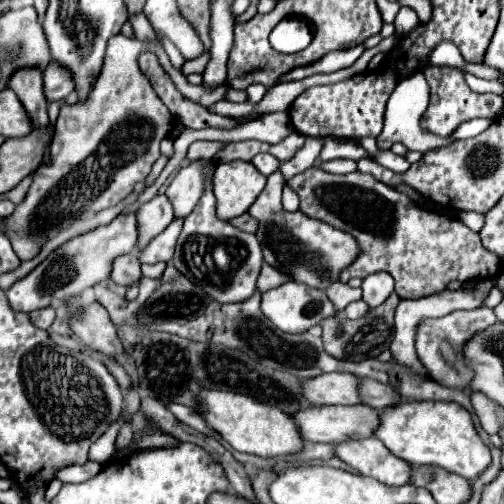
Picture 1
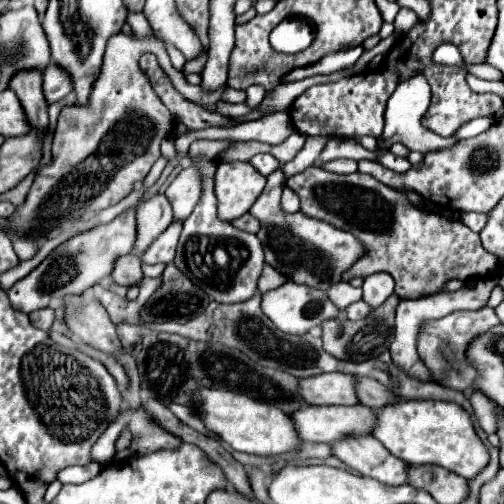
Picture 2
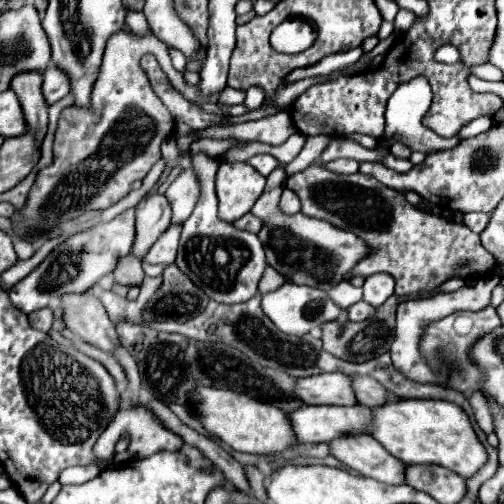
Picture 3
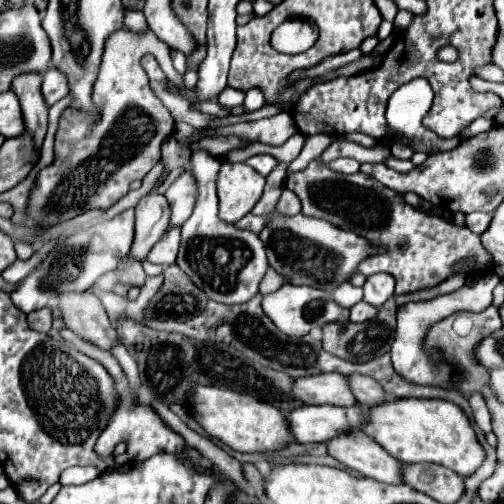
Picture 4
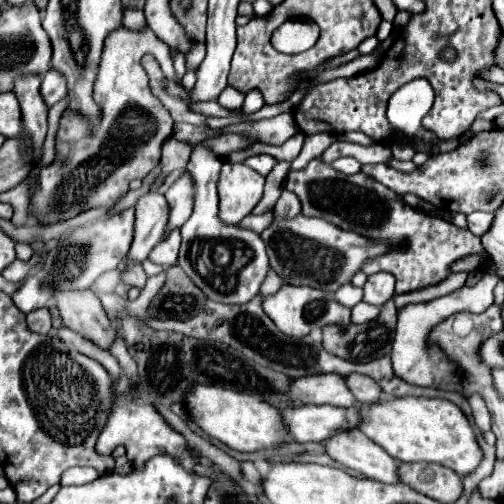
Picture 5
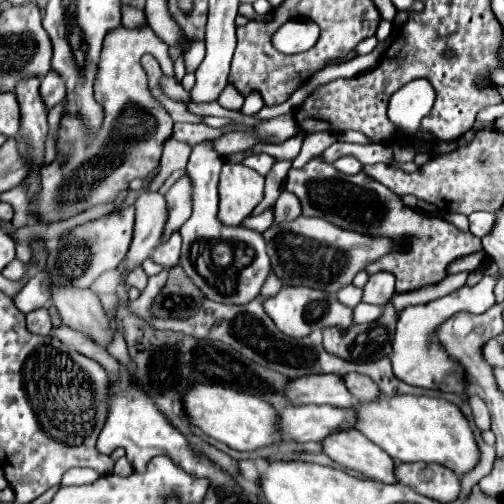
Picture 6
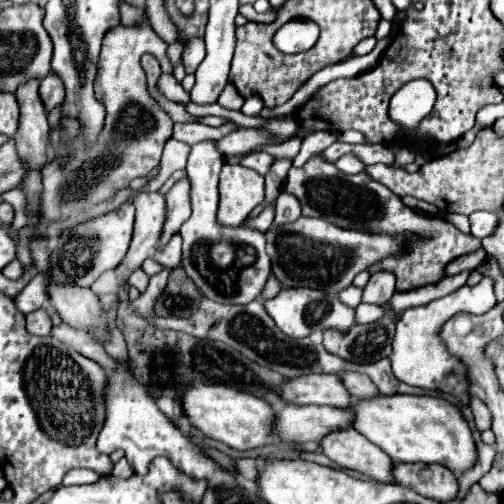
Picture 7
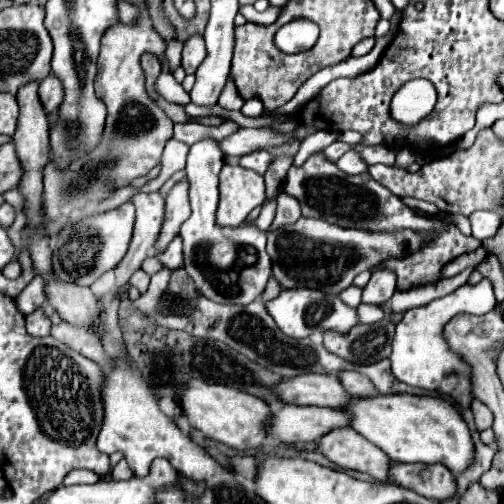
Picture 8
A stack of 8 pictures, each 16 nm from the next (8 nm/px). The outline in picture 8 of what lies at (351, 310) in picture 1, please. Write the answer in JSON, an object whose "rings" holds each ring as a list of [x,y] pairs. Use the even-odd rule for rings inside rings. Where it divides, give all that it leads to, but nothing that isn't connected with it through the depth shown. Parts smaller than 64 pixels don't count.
{"rings":[[[364,302],[356,308],[356,312],[358,312],[358,322],[362,322],[362,324],[372,324],[372,322],[378,322],[384,318],[384,310],[380,306],[370,306]]]}

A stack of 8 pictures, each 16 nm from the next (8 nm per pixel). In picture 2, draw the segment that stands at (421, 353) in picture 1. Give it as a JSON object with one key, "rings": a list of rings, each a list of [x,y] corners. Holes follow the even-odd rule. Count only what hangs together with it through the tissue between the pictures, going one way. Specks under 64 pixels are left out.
{"rings":[[[480,308],[476,312],[472,310],[460,310],[460,312],[452,312],[444,318],[438,318],[438,320],[428,320],[422,324],[420,328],[420,336],[418,336],[418,352],[420,352],[420,358],[422,362],[428,366],[428,370],[432,372],[432,376],[436,376],[436,380],[440,380],[440,384],[448,386],[448,388],[454,388],[454,390],[462,390],[464,394],[472,394],[472,382],[476,378],[476,370],[470,368],[464,360],[464,350],[468,346],[468,342],[486,332],[488,328],[496,326],[500,320],[498,316],[494,314],[494,308]]]}

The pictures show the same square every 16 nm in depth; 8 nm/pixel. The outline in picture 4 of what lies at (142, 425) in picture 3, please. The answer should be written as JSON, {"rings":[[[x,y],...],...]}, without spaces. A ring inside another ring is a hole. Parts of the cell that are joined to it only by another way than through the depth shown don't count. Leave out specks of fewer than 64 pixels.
{"rings":[[[120,402],[120,406],[116,408],[114,416],[110,418],[108,426],[104,428],[104,432],[100,434],[100,438],[94,446],[94,452],[98,456],[112,454],[114,446],[122,440],[128,442],[128,456],[134,462],[146,460],[146,458],[150,458],[152,454],[158,454],[158,452],[182,452],[184,440],[176,432],[172,432],[168,426],[164,426],[160,416],[148,404],[128,404],[128,406],[122,406],[122,404],[124,402]]]}

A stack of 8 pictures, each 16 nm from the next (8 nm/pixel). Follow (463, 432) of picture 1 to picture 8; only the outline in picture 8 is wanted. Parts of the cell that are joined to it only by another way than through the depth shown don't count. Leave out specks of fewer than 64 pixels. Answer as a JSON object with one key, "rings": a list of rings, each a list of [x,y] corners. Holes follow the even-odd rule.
{"rings":[[[376,394],[372,398],[354,400],[348,404],[352,412],[350,426],[386,452],[394,462],[440,462],[454,474],[464,472],[472,464],[474,444],[460,410],[436,396],[412,394]]]}

